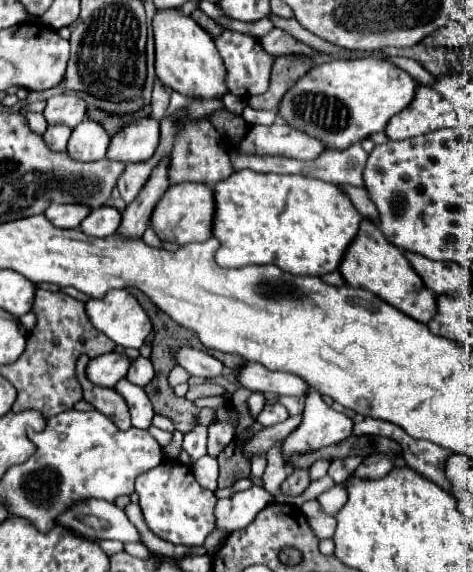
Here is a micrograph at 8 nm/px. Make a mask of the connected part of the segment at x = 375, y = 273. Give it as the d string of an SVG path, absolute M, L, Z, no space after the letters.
M362 217L358 235L354 237L352 245L348 245L348 249L344 253L344 261L340 261L338 271L350 287L360 287L360 289L372 291L374 295L378 295L380 299L384 299L386 303L394 305L404 315L408 315L420 323L428 323L436 315L434 293L422 283L420 275L412 269L412 265L404 257L404 253L400 249L396 249L394 245L388 245L388 239L380 231L380 227L366 217Z

